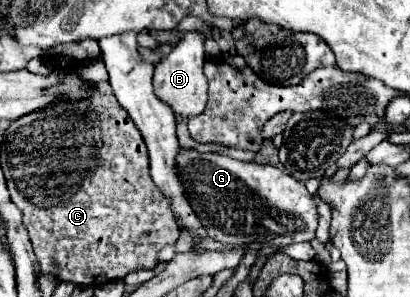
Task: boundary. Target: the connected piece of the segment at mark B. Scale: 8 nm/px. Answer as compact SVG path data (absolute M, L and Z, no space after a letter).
M204 30L186 32L178 40L178 44L172 48L172 52L162 62L156 64L154 92L158 92L158 98L162 98L162 102L172 106L176 116L190 118L194 114L200 114L206 106L208 82L206 82L206 76L202 72L202 66L204 66L204 60L206 60L206 54L204 54L206 38L208 38L208 32L204 32Z

